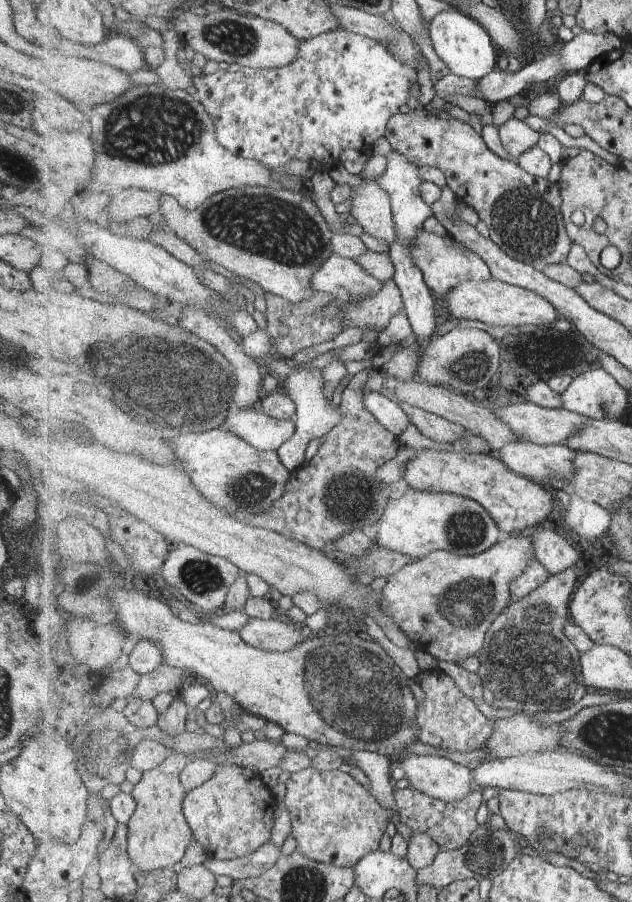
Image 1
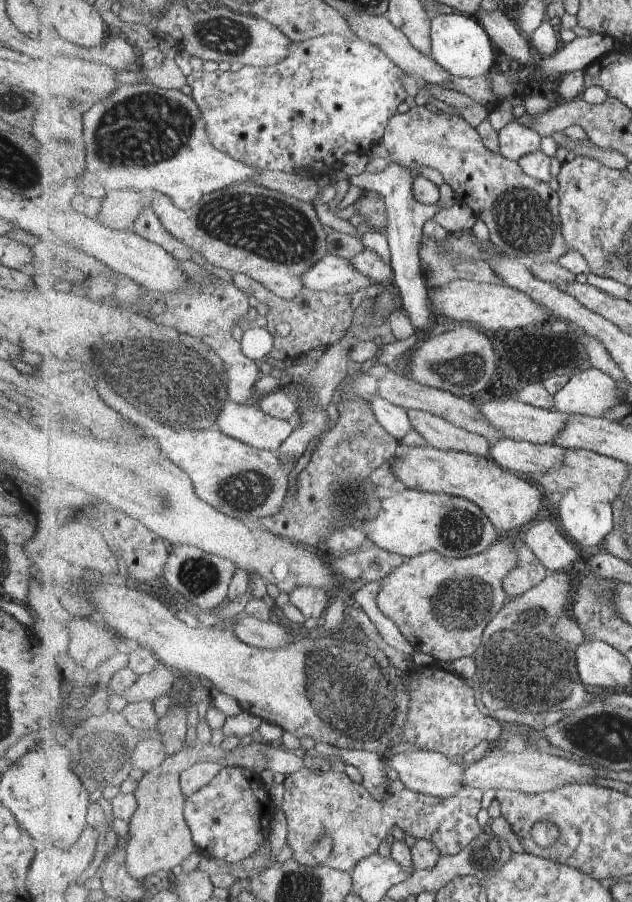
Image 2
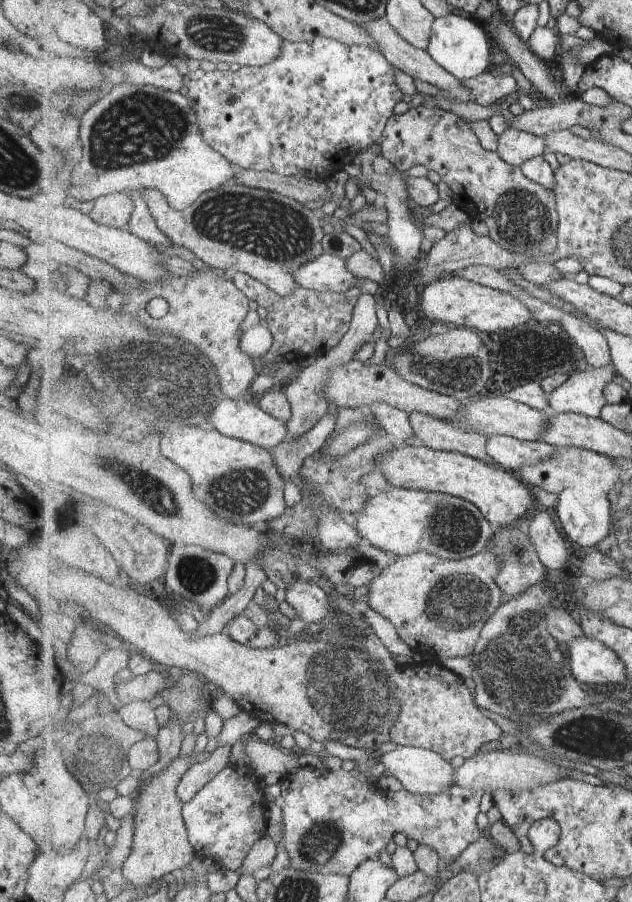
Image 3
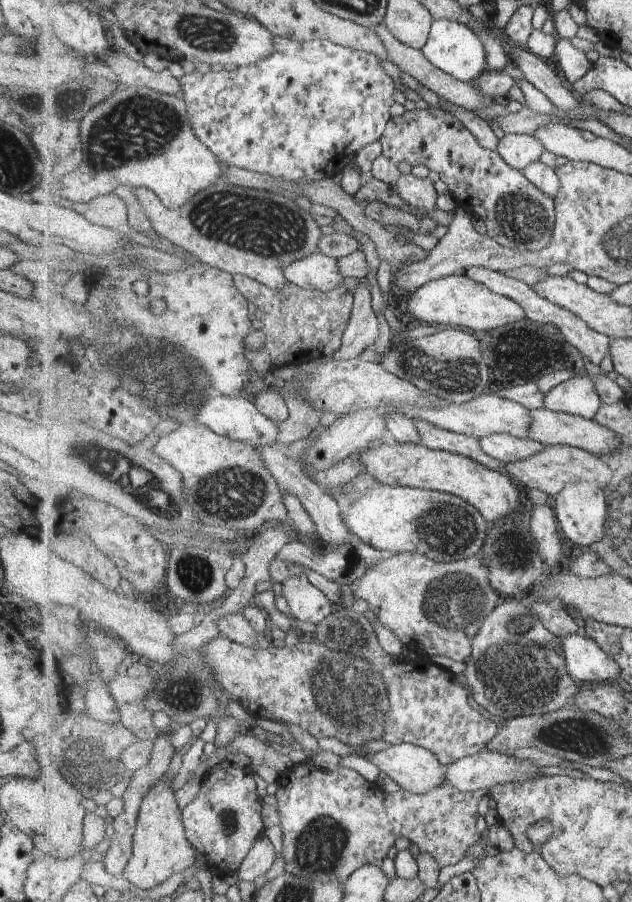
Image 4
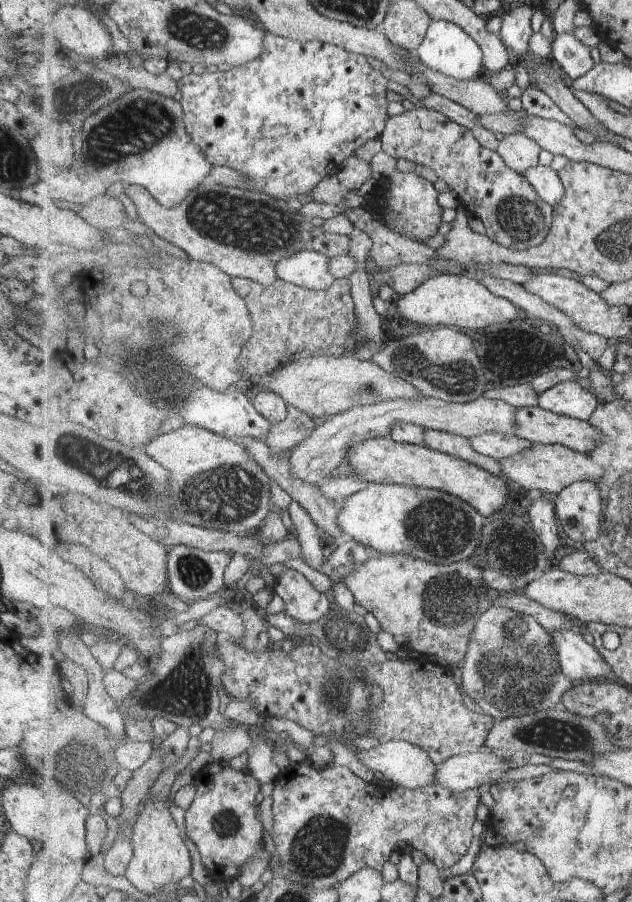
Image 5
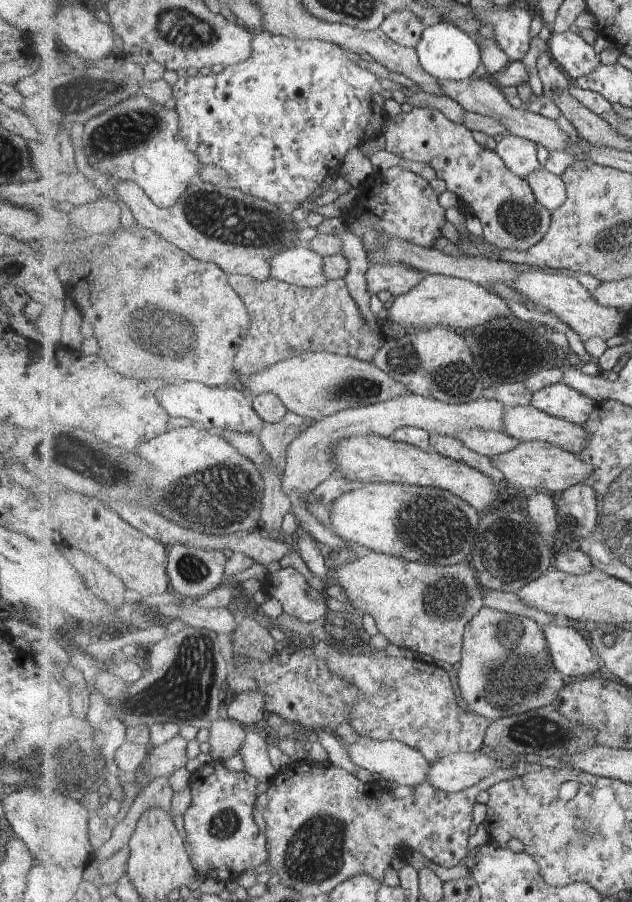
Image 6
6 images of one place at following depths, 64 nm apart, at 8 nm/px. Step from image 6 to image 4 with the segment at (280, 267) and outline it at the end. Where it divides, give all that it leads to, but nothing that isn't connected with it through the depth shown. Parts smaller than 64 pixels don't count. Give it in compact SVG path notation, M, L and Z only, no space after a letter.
M325 253L311 254L285 268L285 278L304 289L332 291L345 284L347 277L339 272L339 259Z

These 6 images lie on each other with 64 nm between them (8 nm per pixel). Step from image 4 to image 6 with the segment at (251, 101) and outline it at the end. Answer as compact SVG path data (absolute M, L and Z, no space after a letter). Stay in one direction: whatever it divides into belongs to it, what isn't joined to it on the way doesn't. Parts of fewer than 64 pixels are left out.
M260 29L253 40L253 54L249 60L239 62L224 69L218 74L202 76L185 76L179 78L174 84L173 94L176 99L176 108L179 112L179 128L181 137L185 140L189 150L195 152L199 162L203 164L213 164L222 168L227 176L227 187L243 190L245 194L251 194L255 198L267 200L277 206L288 209L305 202L321 184L327 176L338 175L342 170L344 158L355 148L370 139L377 139L381 135L381 128L386 124L389 117L383 108L385 99L381 96L383 88L378 76L365 68L361 68L355 60L351 60L345 49L332 42L311 39L295 40L286 36L276 35L264 29Z

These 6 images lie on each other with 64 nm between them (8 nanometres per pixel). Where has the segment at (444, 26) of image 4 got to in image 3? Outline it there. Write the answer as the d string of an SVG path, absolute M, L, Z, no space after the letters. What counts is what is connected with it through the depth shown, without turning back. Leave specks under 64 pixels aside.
M451 13L435 19L431 44L427 51L445 70L456 76L459 81L463 81L475 78L493 68L491 56L493 40L483 23L473 17L465 18L461 14Z

